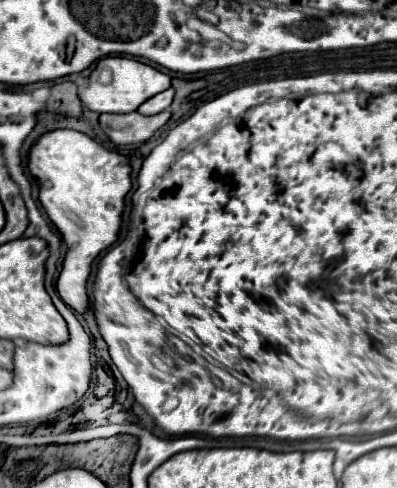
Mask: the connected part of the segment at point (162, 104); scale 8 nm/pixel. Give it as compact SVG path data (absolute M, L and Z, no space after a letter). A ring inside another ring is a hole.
M170 87L170 89L166 89L166 91L150 97L148 101L144 101L144 103L138 107L138 113L142 113L142 115L156 115L156 113L168 109L170 103L172 103L172 99L174 99L174 87Z

